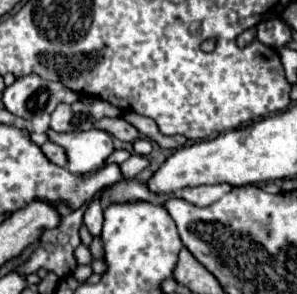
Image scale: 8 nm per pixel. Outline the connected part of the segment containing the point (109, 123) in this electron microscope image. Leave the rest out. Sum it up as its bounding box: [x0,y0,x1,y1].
[96,117,140,141]

